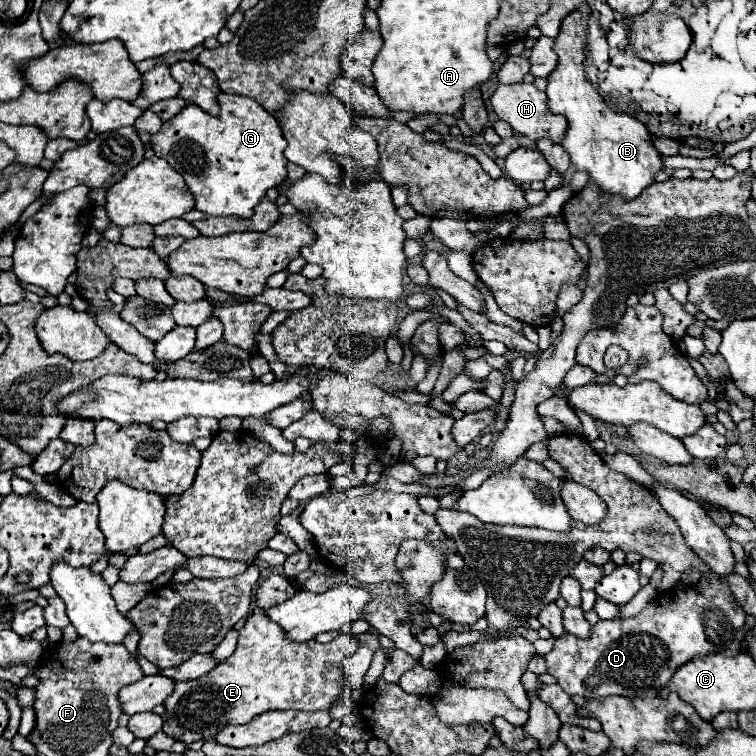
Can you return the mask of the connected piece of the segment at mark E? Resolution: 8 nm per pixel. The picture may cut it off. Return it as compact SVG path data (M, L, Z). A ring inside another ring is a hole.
M263 614L249 616L245 626L239 630L237 648L231 654L231 658L227 658L219 666L215 666L209 674L197 680L175 684L173 694L163 702L165 706L163 732L189 746L191 742L197 740L213 740L217 732L223 730L225 726L247 724L247 720L253 720L255 716L267 710L303 710L303 712L329 710L343 690L343 660L357 650L357 644L353 642L351 636L353 634L339 634L329 644L319 644L315 640L299 644L287 640L283 630Z

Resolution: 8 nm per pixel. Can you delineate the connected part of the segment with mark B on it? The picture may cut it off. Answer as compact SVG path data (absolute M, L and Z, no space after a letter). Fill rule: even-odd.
M583 2L577 10L563 18L559 34L555 36L555 54L559 58L557 68L547 76L547 106L555 114L563 114L569 120L569 130L563 138L563 148L569 152L577 170L591 174L595 182L607 194L621 194L633 200L653 182L653 174L661 168L661 156L651 142L651 134L639 120L615 112L603 102L603 96L591 86L585 76L585 42L587 42L587 18L589 6Z

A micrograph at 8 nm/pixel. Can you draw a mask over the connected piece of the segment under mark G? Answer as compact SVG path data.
M221 92L221 112L211 116L195 104L187 104L179 116L163 122L159 134L151 134L151 144L157 156L163 156L183 178L189 192L195 196L195 210L209 216L231 216L231 218L251 218L253 208L265 196L269 188L277 188L287 178L287 158L283 150L287 146L281 128L263 106L253 98L225 94Z

